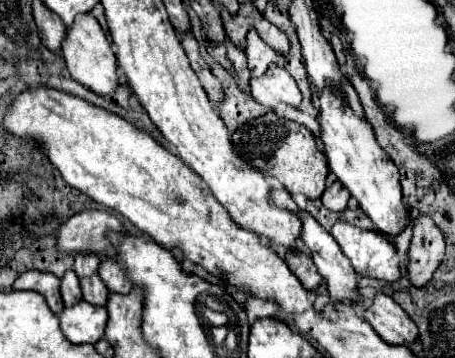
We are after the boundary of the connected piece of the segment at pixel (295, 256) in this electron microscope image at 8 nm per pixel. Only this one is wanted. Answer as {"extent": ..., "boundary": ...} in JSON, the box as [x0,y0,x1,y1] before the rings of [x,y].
{"extent":[287,251,323,291],"boundary":[[[293,251],[287,253],[287,265],[297,275],[297,279],[303,283],[303,287],[309,291],[315,291],[319,283],[323,281],[323,277],[317,273],[313,259],[305,253],[293,253]]]}

